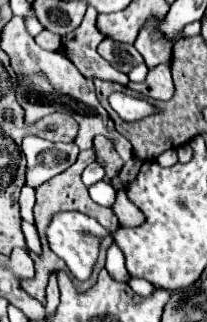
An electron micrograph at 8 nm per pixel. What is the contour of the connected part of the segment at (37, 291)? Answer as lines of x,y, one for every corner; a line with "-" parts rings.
36,272
36,276
32,280
20,280
20,286
36,300
40,300
44,304
46,296
44,296
44,288
48,284
48,274
50,272

